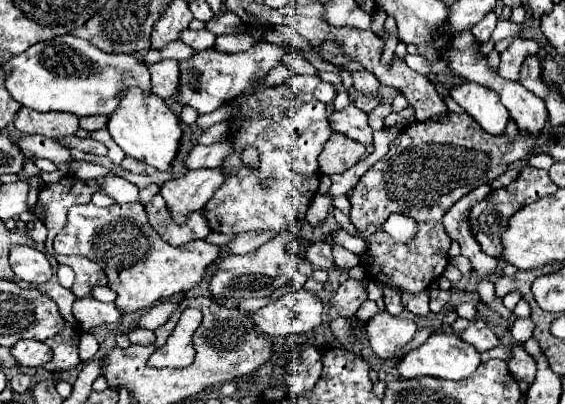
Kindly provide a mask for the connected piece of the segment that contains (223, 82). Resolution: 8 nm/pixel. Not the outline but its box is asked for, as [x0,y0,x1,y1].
[176,42,286,114]

